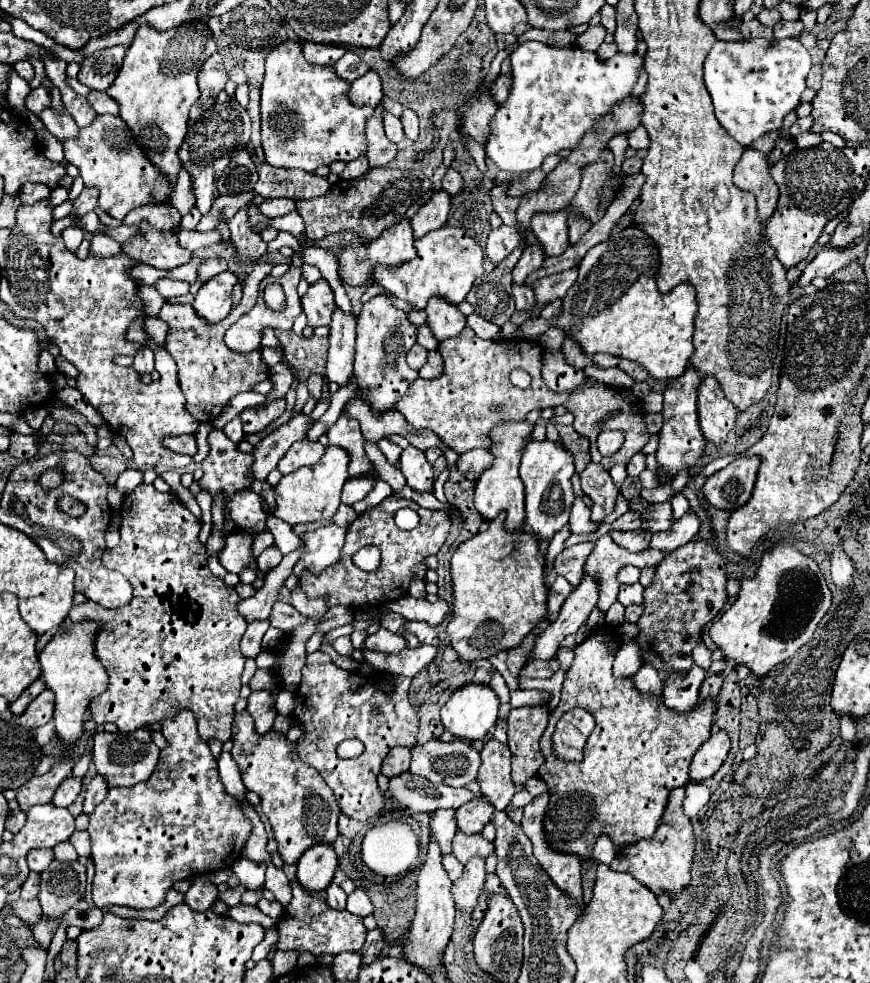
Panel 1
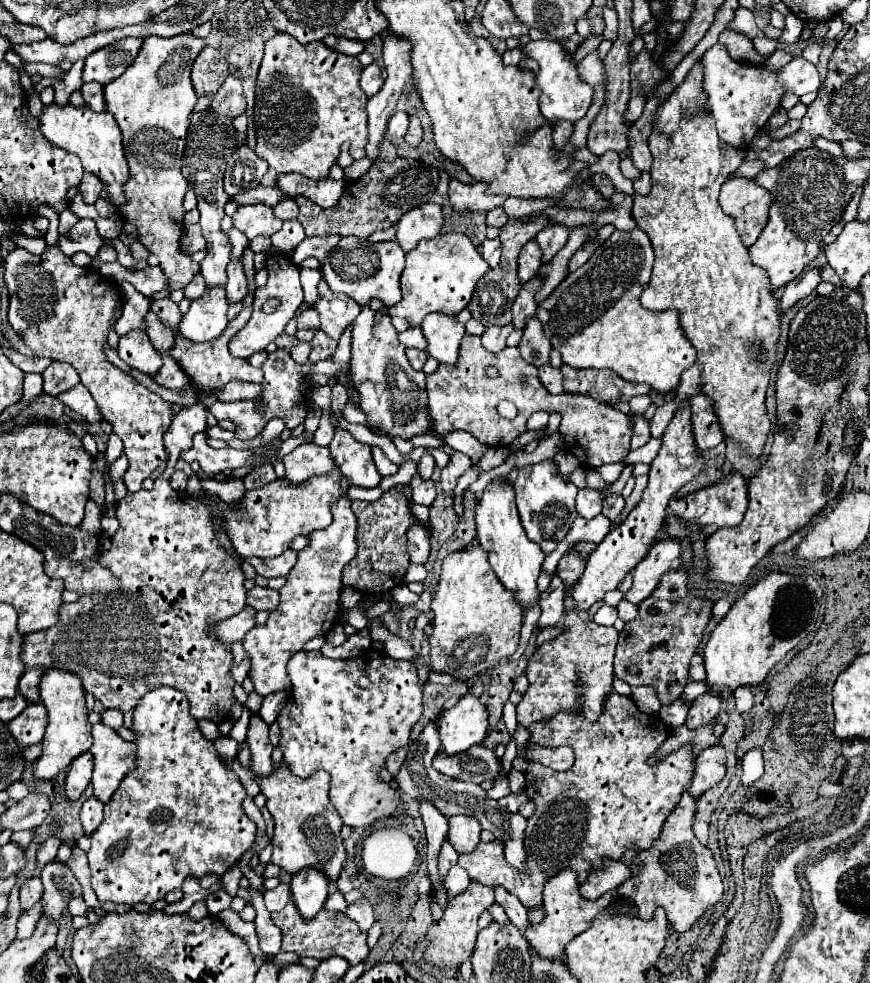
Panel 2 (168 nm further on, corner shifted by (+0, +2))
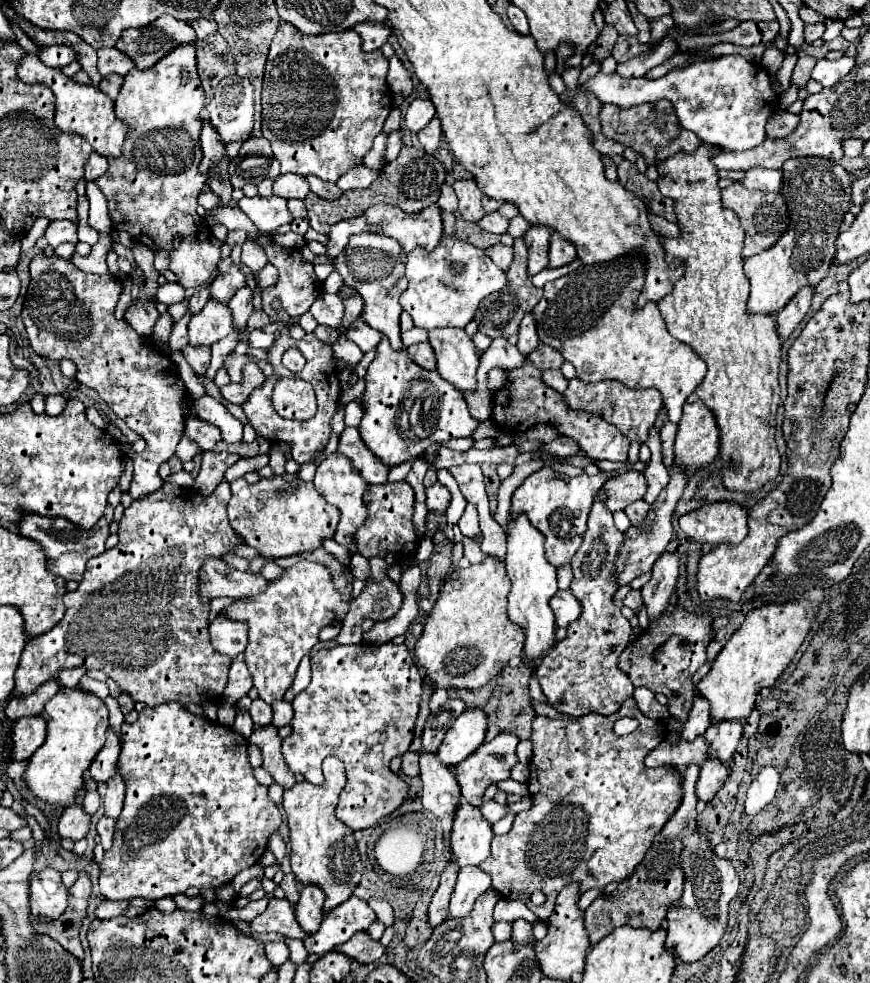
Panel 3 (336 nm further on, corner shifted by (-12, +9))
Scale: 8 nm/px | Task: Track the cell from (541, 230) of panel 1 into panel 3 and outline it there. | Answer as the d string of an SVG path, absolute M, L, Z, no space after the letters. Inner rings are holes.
M551 234L551 242L549 242L549 268L567 266L575 258L577 258L575 246L571 246L571 242L561 238L559 234Z

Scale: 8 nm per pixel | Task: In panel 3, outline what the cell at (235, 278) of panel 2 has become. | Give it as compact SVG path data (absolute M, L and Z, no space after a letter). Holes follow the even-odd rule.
M245 286L245 288L241 288L233 298L231 298L231 302L229 302L229 308L231 308L231 312L233 312L233 326L235 326L235 330L239 330L239 342L243 340L243 332L245 332L245 328L247 328L247 320L249 320L249 316L251 316L251 312L253 312L253 304L251 304L251 290Z

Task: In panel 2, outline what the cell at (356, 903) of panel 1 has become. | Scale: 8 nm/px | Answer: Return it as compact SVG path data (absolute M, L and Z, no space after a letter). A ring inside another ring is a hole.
M365 895L359 897L355 903L351 903L347 907L347 915L353 921L357 921L357 925L361 925L363 931L369 931L371 925L373 925L373 921L375 921L373 919L373 907L371 907L371 903L369 903L369 899Z

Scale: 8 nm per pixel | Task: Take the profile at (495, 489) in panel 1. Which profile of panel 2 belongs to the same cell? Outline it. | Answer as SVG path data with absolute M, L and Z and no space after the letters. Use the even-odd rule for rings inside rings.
M497 477L487 485L475 509L475 525L477 525L479 545L489 553L489 563L497 573L497 577L501 579L501 583L517 595L517 601L523 607L531 607L539 597L535 581L541 573L545 553L523 533L519 511L515 509L513 481L509 481L507 477Z

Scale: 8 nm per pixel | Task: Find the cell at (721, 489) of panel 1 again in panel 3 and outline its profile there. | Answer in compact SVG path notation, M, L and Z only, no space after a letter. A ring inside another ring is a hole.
M715 502L681 516L679 526L693 542L733 546L747 536L747 510L733 502Z

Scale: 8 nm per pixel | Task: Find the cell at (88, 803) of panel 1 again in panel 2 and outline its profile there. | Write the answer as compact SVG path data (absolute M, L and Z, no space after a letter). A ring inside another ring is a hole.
M91 795L91 797L87 797L85 799L85 803L83 803L83 807L81 807L81 823L83 823L83 829L85 829L85 835L89 837L95 829L97 829L97 825L101 823L101 819L103 819L103 803L95 797L95 795Z

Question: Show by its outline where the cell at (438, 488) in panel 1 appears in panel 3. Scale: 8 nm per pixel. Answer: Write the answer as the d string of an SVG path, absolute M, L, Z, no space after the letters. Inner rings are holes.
M467 437L467 438L451 439L447 442L444 442L441 445L455 451L465 452L470 448L472 448L473 442L474 441L471 437Z

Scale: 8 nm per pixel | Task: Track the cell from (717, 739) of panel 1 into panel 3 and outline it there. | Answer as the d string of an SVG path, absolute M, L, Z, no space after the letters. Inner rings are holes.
M705 760L701 764L701 772L695 788L697 798L703 802L711 802L713 796L723 788L727 776L729 776L729 768L725 764L717 760Z

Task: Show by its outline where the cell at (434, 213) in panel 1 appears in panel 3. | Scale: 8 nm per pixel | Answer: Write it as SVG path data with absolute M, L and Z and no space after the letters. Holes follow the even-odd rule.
M375 204L371 208L367 208L361 216L349 218L349 220L341 220L339 224L331 226L329 232L329 242L325 244L327 248L327 258L333 262L337 258L337 254L349 244L349 238L353 234L367 234L367 232L375 232L375 234L383 234L383 236L391 236L395 238L401 246L403 252L409 254L415 248L425 248L425 250L433 250L439 240L443 238L443 224L441 224L441 212L437 206L427 206L417 214L405 214L403 210L391 206L391 204Z

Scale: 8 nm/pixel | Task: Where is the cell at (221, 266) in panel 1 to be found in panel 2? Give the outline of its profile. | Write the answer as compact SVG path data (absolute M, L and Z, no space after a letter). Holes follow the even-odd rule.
M197 273L197 275L193 277L193 281L185 287L185 297L189 297L189 299L197 299L197 297L203 295L205 289L207 289L207 285L205 285L205 281L203 281L203 275Z

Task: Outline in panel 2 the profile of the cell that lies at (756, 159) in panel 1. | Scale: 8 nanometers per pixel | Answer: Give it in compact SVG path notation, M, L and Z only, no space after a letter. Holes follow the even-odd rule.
M731 177L723 183L719 203L723 211L735 217L737 231L747 247L751 247L767 225L771 197L753 177Z

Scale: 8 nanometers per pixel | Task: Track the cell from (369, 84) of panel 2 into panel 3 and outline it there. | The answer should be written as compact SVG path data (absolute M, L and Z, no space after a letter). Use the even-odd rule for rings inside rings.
M397 56L389 58L387 86L391 88L393 94L403 95L403 98L409 98L413 92L412 74L407 72L407 68L401 64L401 60Z

